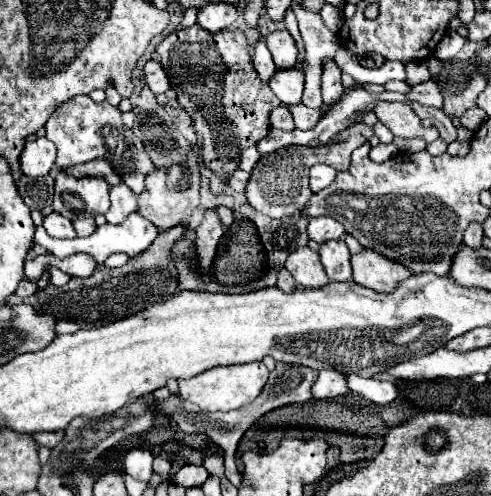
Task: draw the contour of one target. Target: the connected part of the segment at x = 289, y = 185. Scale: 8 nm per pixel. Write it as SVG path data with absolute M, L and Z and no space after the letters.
M354 135L354 137L348 137L342 143L332 143L330 147L320 145L320 147L312 149L312 147L292 145L292 147L284 147L284 149L278 149L274 153L270 153L270 157L264 157L262 163L252 171L252 177L246 185L248 203L256 211L260 211L268 217L274 217L274 219L280 219L284 215L300 213L302 207L312 197L312 189L308 185L310 167L316 165L316 163L326 163L326 165L334 167L336 171L344 171L344 167L350 167L350 155L360 143L366 143L366 139L362 135Z

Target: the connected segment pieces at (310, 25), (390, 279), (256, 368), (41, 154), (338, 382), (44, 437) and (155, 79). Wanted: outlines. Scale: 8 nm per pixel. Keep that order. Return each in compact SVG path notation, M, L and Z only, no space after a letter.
M294 5L296 19L300 23L300 33L304 41L304 97L302 103L308 107L322 107L322 95L320 95L320 77L322 77L322 65L324 59L334 59L340 39L336 33L332 33L324 23L320 13L304 11L300 5Z
M368 249L352 255L352 269L354 283L368 287L376 293L392 293L400 281L412 275L406 267L400 267L398 263L392 263Z
M262 361L244 363L244 365L226 365L226 367L212 367L212 371L202 371L190 379L178 379L180 397L198 405L202 411L232 411L240 409L242 405L252 403L260 391L264 389L268 379L268 369Z
M46 137L28 141L22 151L22 157L20 157L22 173L28 177L48 175L54 167L54 161L56 161L56 147Z
M322 369L312 387L314 399L334 399L344 395L346 391L348 391L346 375L336 369Z
M56 431L56 433L36 433L32 435L32 439L40 445L40 447L56 447L60 443L60 439L64 439L64 433L62 431Z
M148 61L146 65L144 65L144 79L146 79L146 83L148 83L148 87L152 89L152 93L166 93L168 89L170 89L170 81L168 81L168 77L164 75L164 69L160 67L160 63L158 61Z

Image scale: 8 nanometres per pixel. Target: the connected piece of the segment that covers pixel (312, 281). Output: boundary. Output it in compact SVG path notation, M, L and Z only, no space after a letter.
M300 247L292 255L288 255L284 267L292 273L296 283L306 289L320 289L330 283L320 263L320 255L310 247Z

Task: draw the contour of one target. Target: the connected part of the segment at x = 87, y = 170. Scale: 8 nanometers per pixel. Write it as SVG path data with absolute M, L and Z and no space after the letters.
M96 159L96 161L90 161L90 163L84 163L84 165L74 165L74 167L68 167L64 169L68 175L72 177L102 177L106 179L110 185L118 185L122 183L122 179L114 173L110 161L106 159Z

